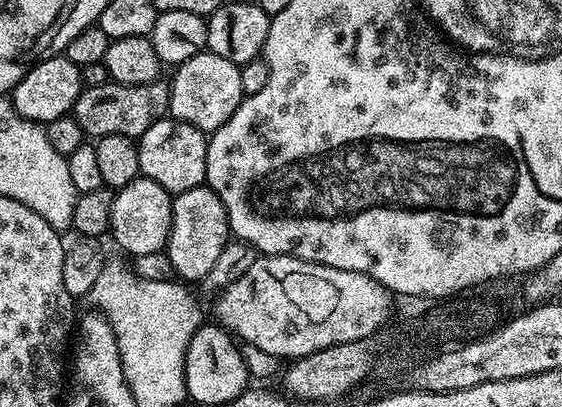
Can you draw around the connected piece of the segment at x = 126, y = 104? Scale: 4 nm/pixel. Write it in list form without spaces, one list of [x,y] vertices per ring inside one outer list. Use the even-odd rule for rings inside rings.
[[[158,79],[149,85],[100,85],[82,88],[79,99],[73,105],[72,116],[85,132],[86,138],[96,139],[107,135],[127,135],[138,138],[151,127],[151,123],[162,120],[169,111],[169,86]]]

